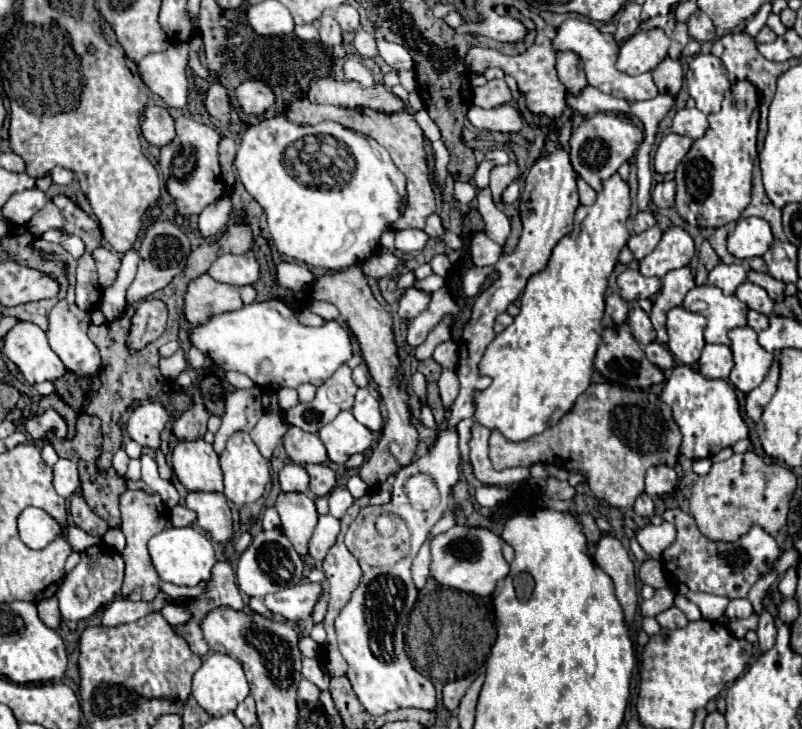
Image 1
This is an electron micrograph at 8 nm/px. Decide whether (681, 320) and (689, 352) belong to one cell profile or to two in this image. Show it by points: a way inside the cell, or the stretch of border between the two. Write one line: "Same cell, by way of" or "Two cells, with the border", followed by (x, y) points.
Same cell, by way of (691, 336)

